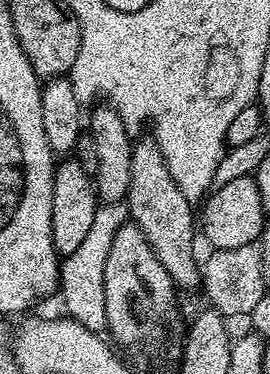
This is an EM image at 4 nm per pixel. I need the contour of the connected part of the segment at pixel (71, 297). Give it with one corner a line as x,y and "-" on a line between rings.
127,201
105,202
97,205
94,220
90,223
86,236
77,251
63,255
60,264
59,297
64,297
67,317
74,319
82,328
97,332
108,330
106,320
106,260
110,253
110,244
118,228
129,225

